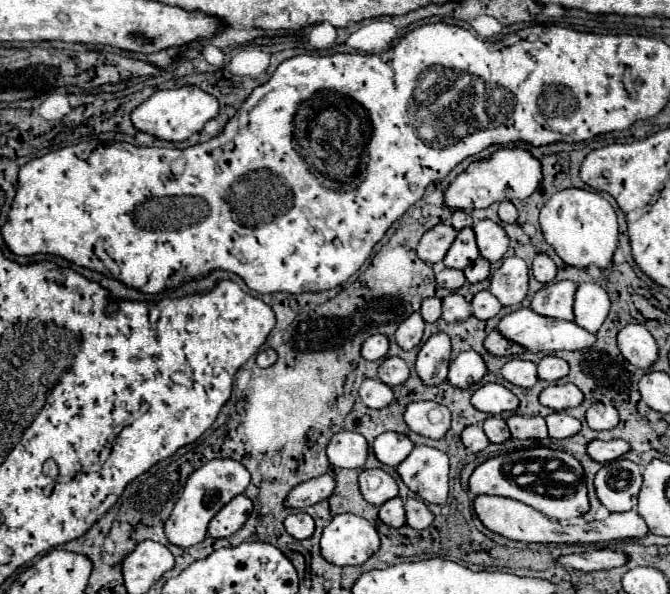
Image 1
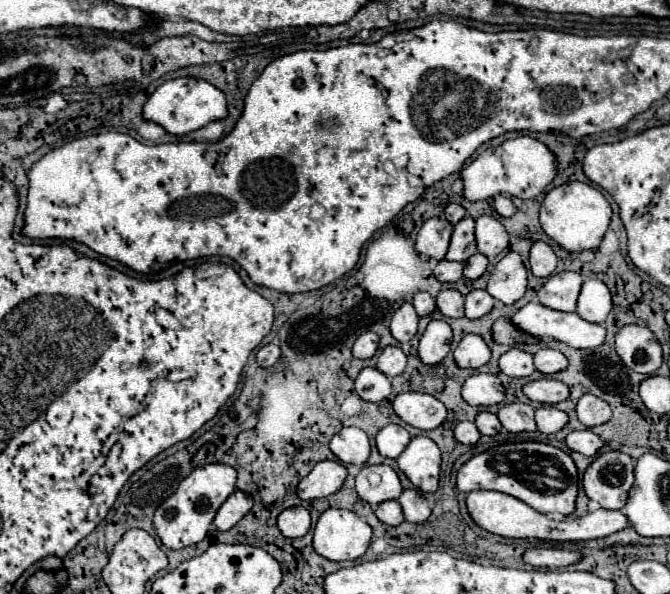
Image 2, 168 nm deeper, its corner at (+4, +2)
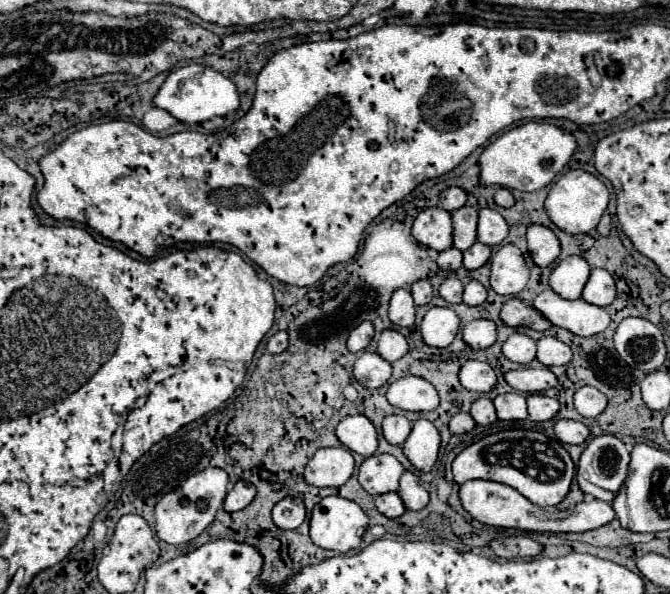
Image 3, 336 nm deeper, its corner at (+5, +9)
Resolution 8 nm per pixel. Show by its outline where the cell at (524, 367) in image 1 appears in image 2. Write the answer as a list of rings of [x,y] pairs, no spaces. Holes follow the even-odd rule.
[[[510,348],[506,354],[500,356],[500,370],[514,378],[526,378],[534,372],[532,354],[518,348]]]

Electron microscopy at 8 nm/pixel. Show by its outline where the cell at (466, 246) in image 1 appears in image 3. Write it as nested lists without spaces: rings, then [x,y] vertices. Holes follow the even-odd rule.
[[[463,205],[461,209],[451,213],[453,217],[453,247],[459,251],[467,251],[477,241],[477,209],[471,205]]]

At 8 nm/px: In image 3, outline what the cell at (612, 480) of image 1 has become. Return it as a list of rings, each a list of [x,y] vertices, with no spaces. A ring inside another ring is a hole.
[[[615,435],[593,437],[593,441],[587,445],[587,449],[581,455],[581,461],[577,467],[577,481],[583,493],[589,493],[595,499],[613,503],[621,485],[625,483],[627,469],[629,469],[629,447],[621,439],[617,439]]]

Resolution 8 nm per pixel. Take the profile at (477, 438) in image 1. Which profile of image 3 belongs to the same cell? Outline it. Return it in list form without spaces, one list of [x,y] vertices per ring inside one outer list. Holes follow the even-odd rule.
[[[457,413],[457,415],[451,417],[451,421],[449,421],[451,433],[457,433],[457,435],[467,433],[467,431],[471,431],[473,427],[475,427],[475,421],[473,421],[473,417],[471,417],[469,413]]]

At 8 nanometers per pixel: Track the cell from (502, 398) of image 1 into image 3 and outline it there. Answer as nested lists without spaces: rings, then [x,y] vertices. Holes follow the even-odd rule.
[[[465,361],[459,371],[459,381],[469,391],[489,393],[497,385],[497,375],[489,363]]]

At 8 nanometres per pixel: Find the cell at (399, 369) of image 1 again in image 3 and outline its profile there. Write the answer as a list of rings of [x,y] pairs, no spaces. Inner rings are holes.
[[[385,329],[379,337],[379,345],[377,345],[377,353],[389,361],[389,363],[395,363],[397,359],[401,359],[405,353],[407,353],[407,341],[405,337],[395,331],[395,329]]]

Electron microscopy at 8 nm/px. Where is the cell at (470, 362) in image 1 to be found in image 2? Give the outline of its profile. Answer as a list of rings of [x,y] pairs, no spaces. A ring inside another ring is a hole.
[[[466,334],[454,350],[456,364],[460,368],[480,368],[490,360],[490,348],[478,334]]]

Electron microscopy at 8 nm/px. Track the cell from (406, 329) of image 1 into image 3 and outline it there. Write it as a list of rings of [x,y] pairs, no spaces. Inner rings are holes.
[[[397,289],[389,303],[389,319],[397,327],[411,327],[415,321],[415,303],[407,289]]]

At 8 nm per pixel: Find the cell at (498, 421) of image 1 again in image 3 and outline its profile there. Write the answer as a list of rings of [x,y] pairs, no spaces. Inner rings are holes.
[[[487,397],[477,399],[471,405],[471,417],[475,419],[477,425],[491,425],[491,423],[495,423],[497,415],[495,415],[495,407],[493,407],[491,399],[487,399]]]

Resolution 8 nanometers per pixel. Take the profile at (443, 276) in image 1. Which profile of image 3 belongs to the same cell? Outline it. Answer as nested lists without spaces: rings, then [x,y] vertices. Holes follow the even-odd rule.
[[[455,247],[441,251],[439,257],[437,257],[437,265],[439,265],[441,269],[445,269],[445,271],[455,271],[455,269],[459,269],[459,267],[461,267],[461,261],[463,261],[463,253],[461,253],[459,249],[455,249]]]

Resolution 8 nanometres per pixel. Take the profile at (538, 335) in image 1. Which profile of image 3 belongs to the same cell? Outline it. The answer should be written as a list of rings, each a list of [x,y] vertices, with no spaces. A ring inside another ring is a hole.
[[[551,289],[539,293],[533,299],[533,307],[539,313],[543,313],[543,317],[549,319],[553,325],[567,329],[579,337],[599,335],[609,325],[609,315],[605,313],[603,307],[591,305],[583,299],[575,299],[575,301],[561,299]]]

